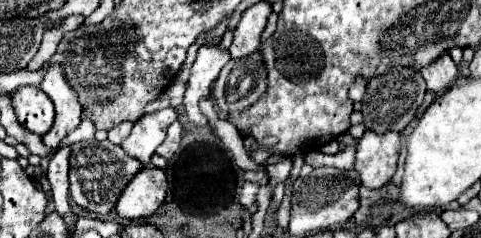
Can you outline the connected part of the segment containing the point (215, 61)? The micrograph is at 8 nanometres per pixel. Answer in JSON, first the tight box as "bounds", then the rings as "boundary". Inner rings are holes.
{"bounds":[183,45,229,125],"boundary":[[[219,45],[201,47],[197,53],[197,59],[191,67],[191,77],[187,81],[187,91],[183,97],[183,109],[191,123],[195,125],[207,125],[207,117],[199,109],[199,101],[211,99],[213,81],[217,81],[219,71],[229,61],[229,53],[221,51]]]}

